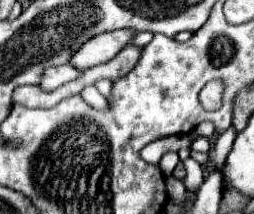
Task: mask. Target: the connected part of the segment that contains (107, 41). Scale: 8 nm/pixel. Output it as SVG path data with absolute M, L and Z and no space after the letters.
M112 30L108 34L100 34L92 40L88 40L82 50L78 50L72 56L72 66L76 66L78 70L86 70L92 68L96 64L104 64L108 60L112 60L122 48L126 48L134 38L132 30Z

